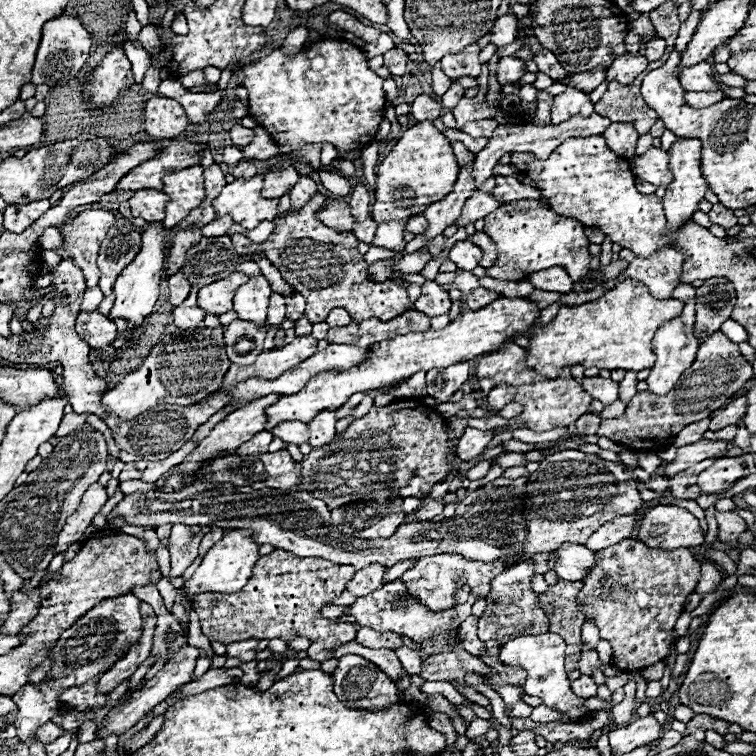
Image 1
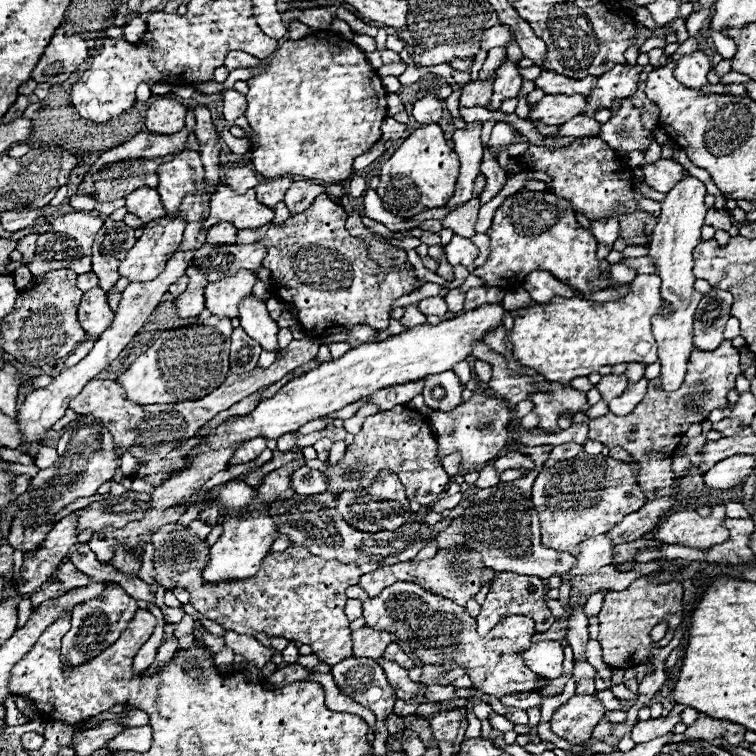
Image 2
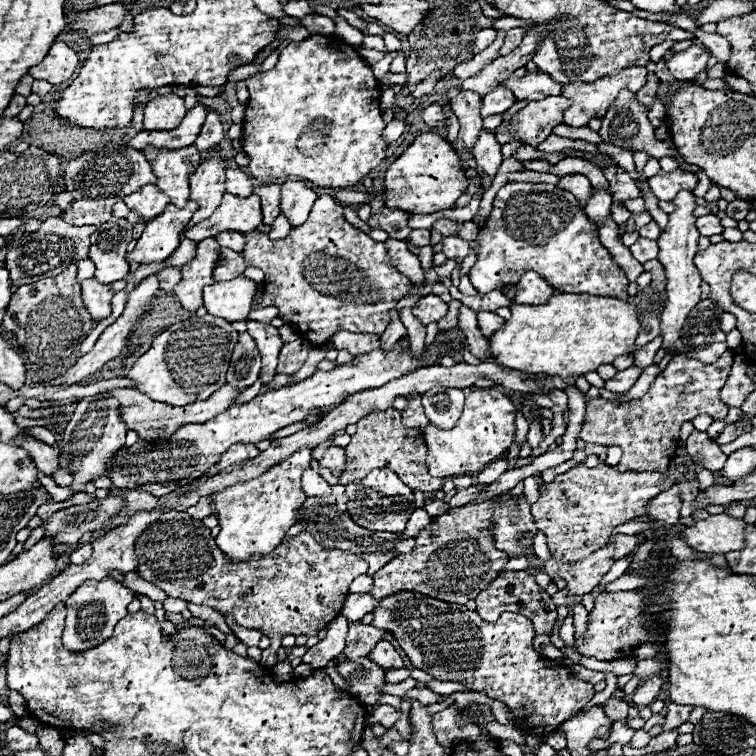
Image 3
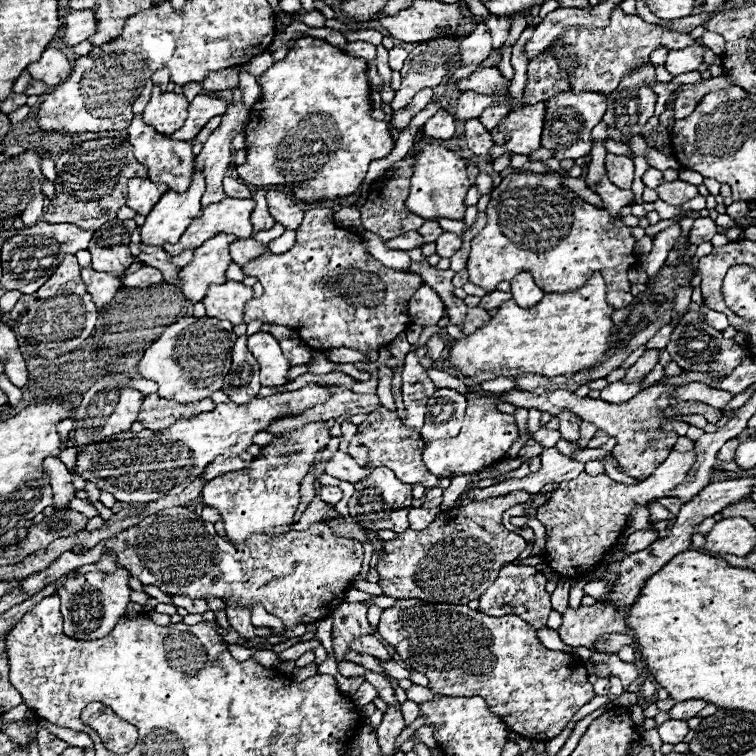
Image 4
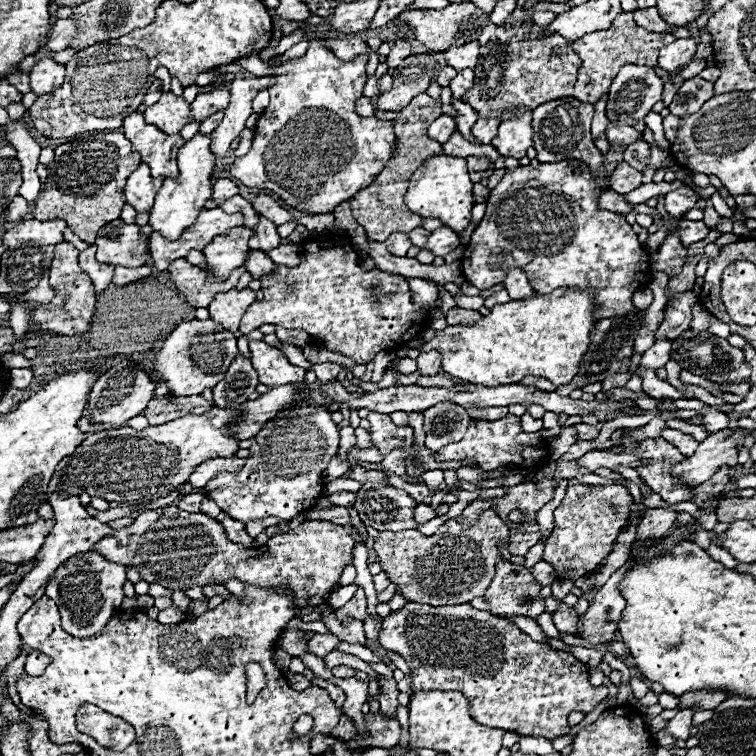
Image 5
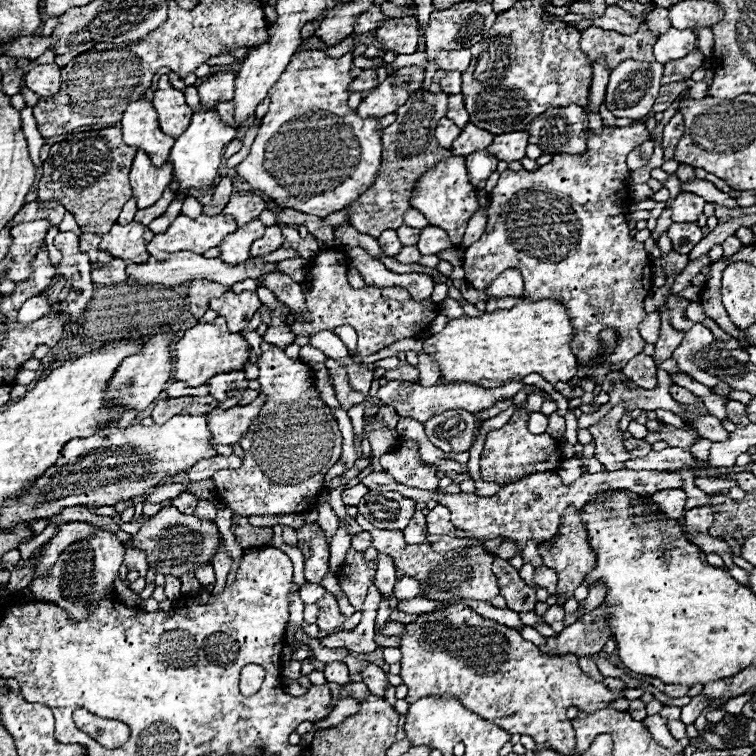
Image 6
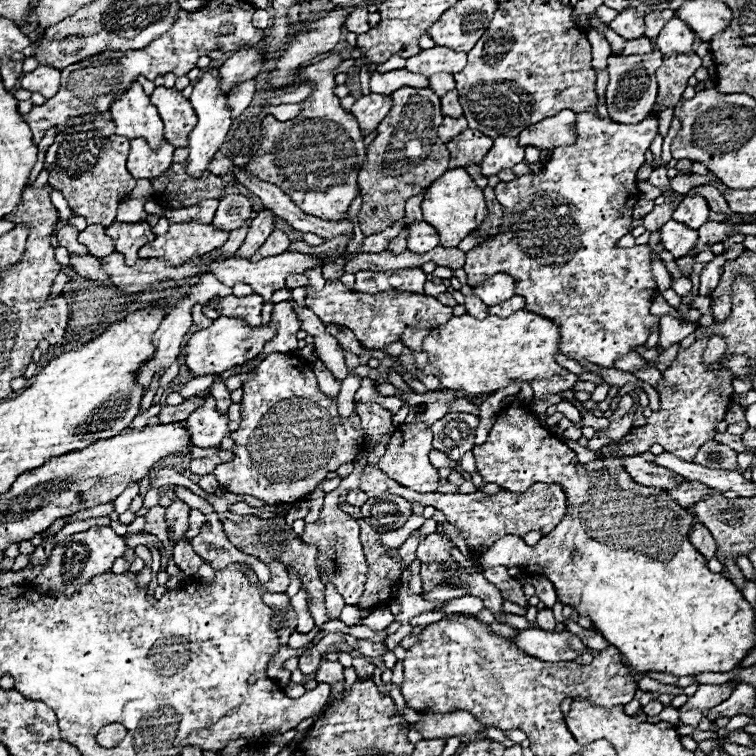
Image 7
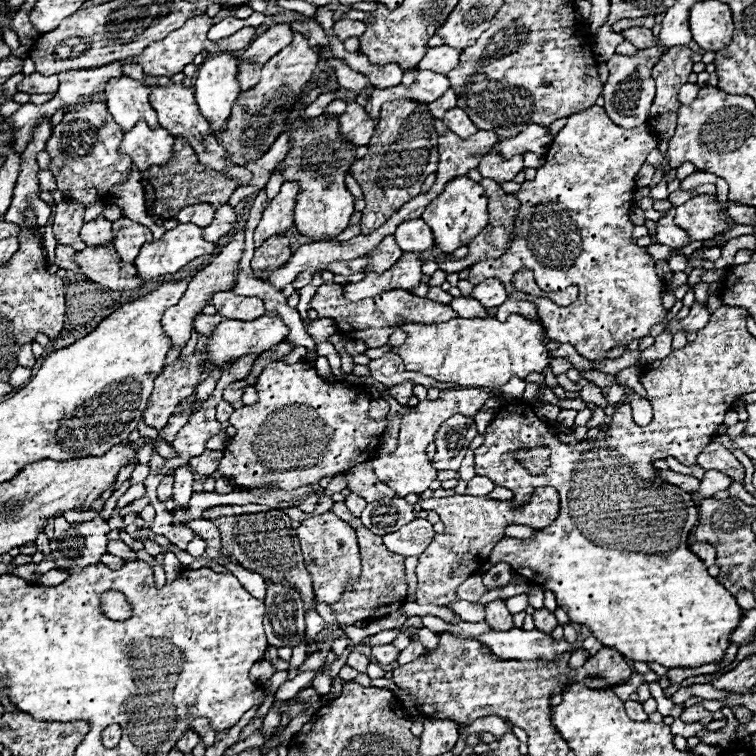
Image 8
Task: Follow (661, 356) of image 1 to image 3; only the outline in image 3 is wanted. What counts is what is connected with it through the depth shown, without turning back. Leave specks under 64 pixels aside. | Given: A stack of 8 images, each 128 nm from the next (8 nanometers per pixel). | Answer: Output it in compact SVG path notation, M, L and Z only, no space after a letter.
M682 190L678 192L678 196L674 198L674 204L676 204L676 210L668 216L668 226L666 226L666 232L660 234L658 238L658 246L660 246L660 252L658 252L658 260L662 262L664 266L664 272L666 272L666 294L668 294L668 300L666 300L666 308L662 312L662 332L660 336L664 338L662 342L662 348L666 352L668 346L672 346L678 338L680 338L680 330L686 322L686 316L688 312L700 302L700 274L696 270L696 266L692 264L692 258L694 254L698 252L698 238L700 238L700 232L696 228L696 218L694 218L694 208L696 208L696 202L694 202L694 194L688 192L688 190Z

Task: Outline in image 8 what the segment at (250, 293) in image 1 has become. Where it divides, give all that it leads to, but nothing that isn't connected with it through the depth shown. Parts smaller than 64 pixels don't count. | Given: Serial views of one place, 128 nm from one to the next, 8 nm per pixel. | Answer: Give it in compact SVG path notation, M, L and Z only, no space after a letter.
M270 362L254 386L258 390L258 402L254 406L242 406L230 416L230 424L238 434L224 448L224 458L218 466L218 472L224 478L232 478L234 484L242 488L258 488L274 482L276 488L290 492L300 486L318 484L324 476L346 474L354 464L368 462L376 456L388 420L374 420L368 416L372 398L364 384L350 386L346 382L328 382L320 378L308 362Z

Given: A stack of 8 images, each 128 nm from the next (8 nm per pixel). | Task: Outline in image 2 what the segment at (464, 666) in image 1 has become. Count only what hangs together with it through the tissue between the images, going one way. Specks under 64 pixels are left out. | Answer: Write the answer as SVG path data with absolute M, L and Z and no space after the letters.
M424 664L424 666L422 666L420 682L422 682L422 684L446 686L446 684L450 684L452 680L460 678L462 674L466 674L464 668L454 668L454 670L450 670L448 674L444 674L444 672L442 672L442 666L438 666L438 664Z

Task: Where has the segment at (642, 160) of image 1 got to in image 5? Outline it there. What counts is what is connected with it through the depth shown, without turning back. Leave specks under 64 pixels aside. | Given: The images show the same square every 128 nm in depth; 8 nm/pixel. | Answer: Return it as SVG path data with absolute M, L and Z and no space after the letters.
M680 188L680 190L674 190L674 192L668 192L664 196L664 208L670 216L674 218L682 218L688 210L692 210L698 202L698 194L690 188Z

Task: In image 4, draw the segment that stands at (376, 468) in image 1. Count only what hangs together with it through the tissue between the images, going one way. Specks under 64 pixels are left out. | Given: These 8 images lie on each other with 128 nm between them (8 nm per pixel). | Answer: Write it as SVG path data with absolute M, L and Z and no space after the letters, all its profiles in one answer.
M380 406L378 410L370 412L368 418L358 426L358 434L350 440L348 454L364 468L378 468L386 466L394 470L394 474L406 482L406 484L424 484L426 488L439 486L440 476L434 476L424 464L422 464L422 450L424 450L424 440L420 438L418 430L404 426L396 412L386 410Z

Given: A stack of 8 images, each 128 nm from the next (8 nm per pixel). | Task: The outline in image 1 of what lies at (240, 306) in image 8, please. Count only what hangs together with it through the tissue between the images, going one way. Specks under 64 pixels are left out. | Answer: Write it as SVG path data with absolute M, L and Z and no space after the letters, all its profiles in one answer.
M234 272L224 280L212 282L208 286L202 286L198 292L198 304L200 308L204 308L210 314L226 314L232 310L232 302L234 302L234 292L248 280L246 274L242 272Z

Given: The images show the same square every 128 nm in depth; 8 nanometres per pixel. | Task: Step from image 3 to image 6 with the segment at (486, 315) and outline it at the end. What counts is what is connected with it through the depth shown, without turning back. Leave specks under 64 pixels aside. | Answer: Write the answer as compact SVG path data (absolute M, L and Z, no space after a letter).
M446 298L446 300L440 304L440 312L446 314L448 318L456 318L456 316L462 316L462 314L464 314L464 312L462 312L462 306L460 306L456 300L452 300L452 298Z

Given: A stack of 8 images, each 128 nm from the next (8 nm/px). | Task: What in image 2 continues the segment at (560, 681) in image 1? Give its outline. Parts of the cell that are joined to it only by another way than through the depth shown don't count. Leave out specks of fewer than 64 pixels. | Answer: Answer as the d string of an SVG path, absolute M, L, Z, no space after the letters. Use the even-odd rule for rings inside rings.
M544 640L544 642L534 644L532 648L524 652L524 660L526 660L526 666L532 668L534 674L544 676L546 680L554 680L562 676L564 652L562 652L562 646L554 640ZM572 696L554 712L550 720L552 732L570 744L586 742L604 712L606 710L596 696Z

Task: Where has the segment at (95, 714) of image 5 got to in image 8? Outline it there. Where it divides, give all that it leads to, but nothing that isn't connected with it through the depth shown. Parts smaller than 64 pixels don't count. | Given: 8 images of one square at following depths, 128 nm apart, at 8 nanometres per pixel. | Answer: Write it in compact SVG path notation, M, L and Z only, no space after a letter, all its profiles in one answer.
M118 724L109 725L102 732L102 742L106 748L114 748L120 742L120 726Z

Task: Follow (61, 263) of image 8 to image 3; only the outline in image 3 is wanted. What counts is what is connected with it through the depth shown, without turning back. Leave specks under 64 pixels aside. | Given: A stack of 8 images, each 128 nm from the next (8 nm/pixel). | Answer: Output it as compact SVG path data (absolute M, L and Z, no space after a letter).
M164 268L160 274L158 274L158 280L160 280L160 286L164 288L164 290L172 290L178 282L180 282L180 270L176 268Z

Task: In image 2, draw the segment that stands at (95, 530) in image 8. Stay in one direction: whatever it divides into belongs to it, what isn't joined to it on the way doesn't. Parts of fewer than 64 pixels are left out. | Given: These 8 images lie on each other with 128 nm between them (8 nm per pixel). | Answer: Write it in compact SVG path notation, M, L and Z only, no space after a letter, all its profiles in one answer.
M110 584L106 592L102 592L102 596L86 600L86 604L78 604L78 608L74 608L72 612L72 628L62 638L64 664L80 666L86 660L94 658L96 654L100 654L102 648L108 648L112 642L116 642L136 610L138 610L136 600L130 598L118 584Z

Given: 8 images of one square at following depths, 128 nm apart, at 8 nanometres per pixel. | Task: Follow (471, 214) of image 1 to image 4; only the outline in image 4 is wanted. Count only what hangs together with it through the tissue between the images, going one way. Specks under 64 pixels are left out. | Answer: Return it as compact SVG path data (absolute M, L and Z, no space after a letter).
M428 220L418 232L422 232L424 244L430 244L430 242L436 242L436 238L442 234L442 228L434 220Z

